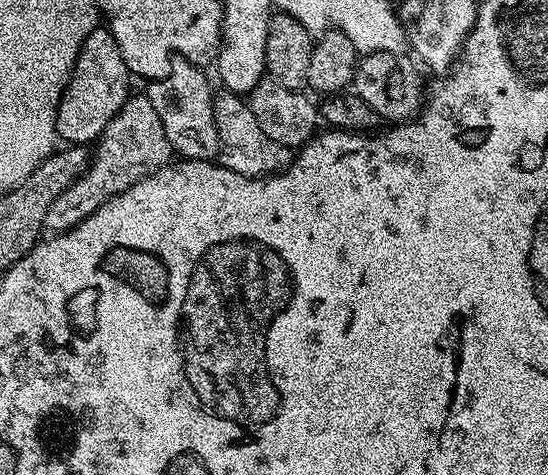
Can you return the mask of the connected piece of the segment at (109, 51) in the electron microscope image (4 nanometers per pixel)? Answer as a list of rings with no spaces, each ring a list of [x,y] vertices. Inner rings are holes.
[[[97,26],[90,37],[86,37],[72,75],[64,87],[56,110],[57,136],[68,145],[88,145],[99,139],[106,125],[110,125],[112,118],[130,98],[128,79],[130,80],[130,72],[122,57],[122,49],[118,49],[118,41],[114,41],[107,26]]]

